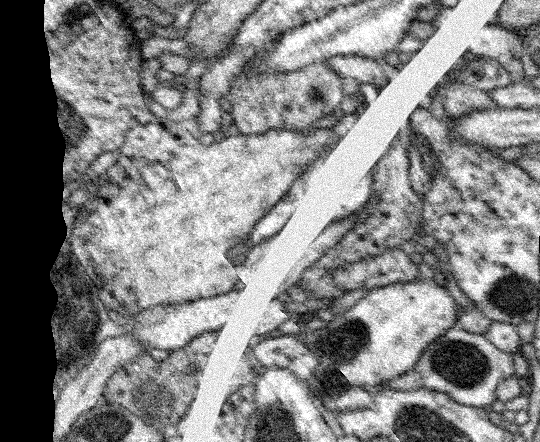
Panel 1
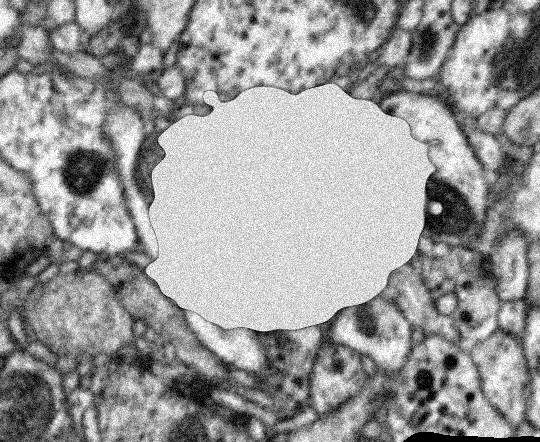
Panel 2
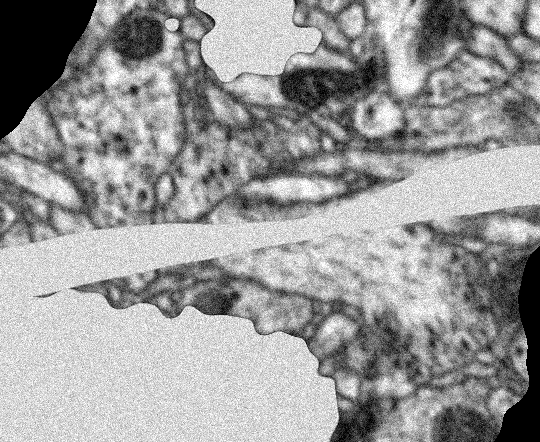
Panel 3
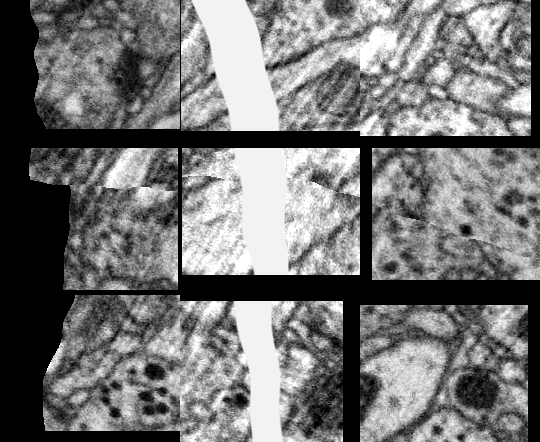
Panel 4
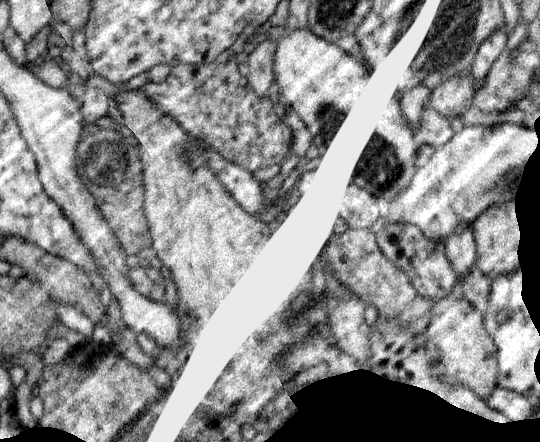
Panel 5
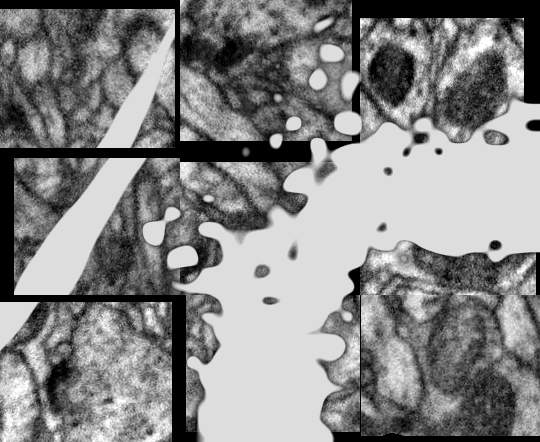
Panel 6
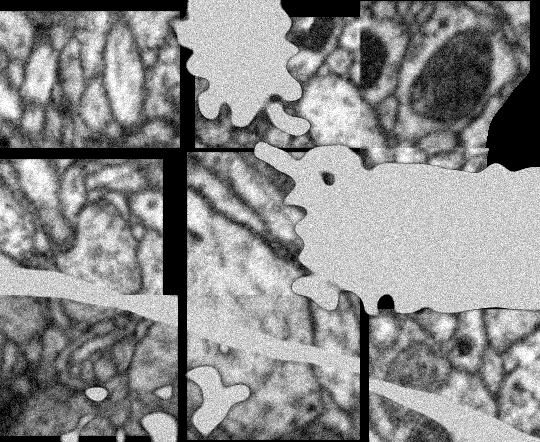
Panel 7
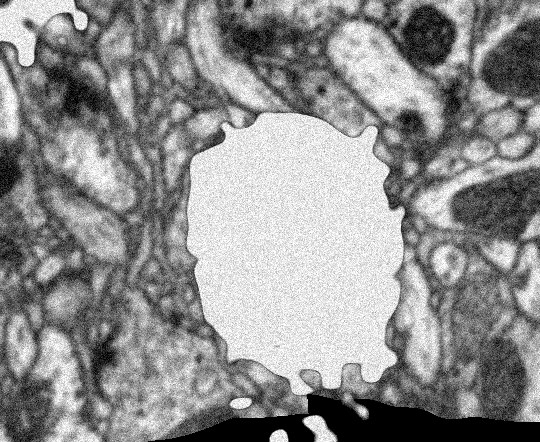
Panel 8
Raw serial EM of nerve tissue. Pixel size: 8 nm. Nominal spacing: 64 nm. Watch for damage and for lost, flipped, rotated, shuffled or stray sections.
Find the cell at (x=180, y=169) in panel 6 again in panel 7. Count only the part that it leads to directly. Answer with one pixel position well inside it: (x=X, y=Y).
(x=158, y=212)

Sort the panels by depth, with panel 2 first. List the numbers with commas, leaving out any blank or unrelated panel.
2, 4, 5, 3, 1, 7, 8, 6

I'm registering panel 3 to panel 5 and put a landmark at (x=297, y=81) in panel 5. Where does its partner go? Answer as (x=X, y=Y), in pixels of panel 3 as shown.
(x=255, y=82)

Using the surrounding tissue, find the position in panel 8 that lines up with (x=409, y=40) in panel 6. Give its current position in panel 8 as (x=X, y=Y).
(x=452, y=6)

